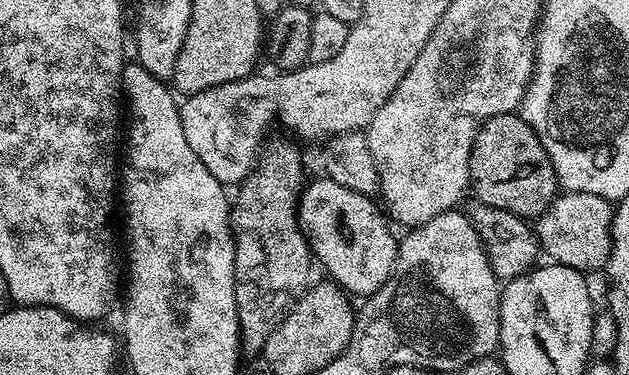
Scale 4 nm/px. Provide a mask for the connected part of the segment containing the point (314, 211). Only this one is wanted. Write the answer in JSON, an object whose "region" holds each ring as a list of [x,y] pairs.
{"region":[[[326,175],[319,177],[318,181],[310,180],[301,191],[301,199],[297,203],[297,218],[301,221],[301,230],[309,239],[312,256],[316,260],[318,257],[322,267],[334,277],[330,278],[346,294],[358,293],[358,298],[364,299],[385,286],[386,279],[392,275],[393,264],[397,262],[399,252],[398,238],[396,236],[393,238],[393,233],[389,230],[390,222],[382,206],[372,196],[365,196],[359,191],[340,186]]]}

